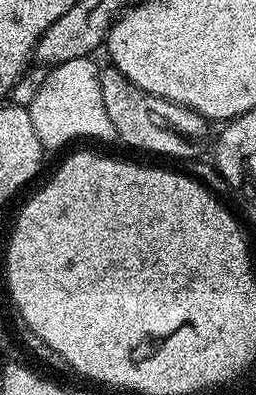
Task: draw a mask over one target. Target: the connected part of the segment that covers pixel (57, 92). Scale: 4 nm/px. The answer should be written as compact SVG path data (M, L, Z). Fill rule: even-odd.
M90 57L65 60L48 69L45 84L41 84L41 92L33 96L29 107L33 128L37 132L39 143L48 151L55 150L74 138L115 138L115 129L101 100L100 67L94 66L91 61Z

